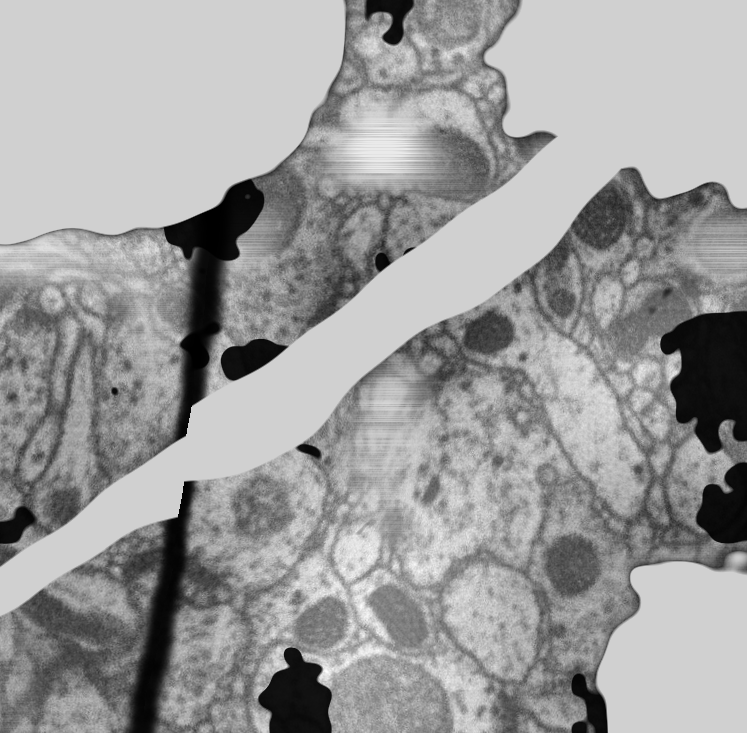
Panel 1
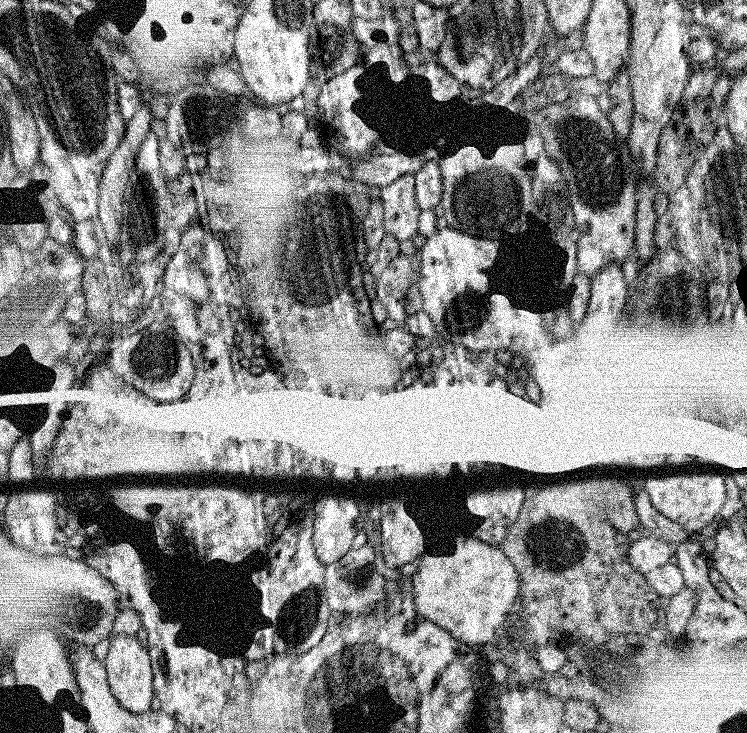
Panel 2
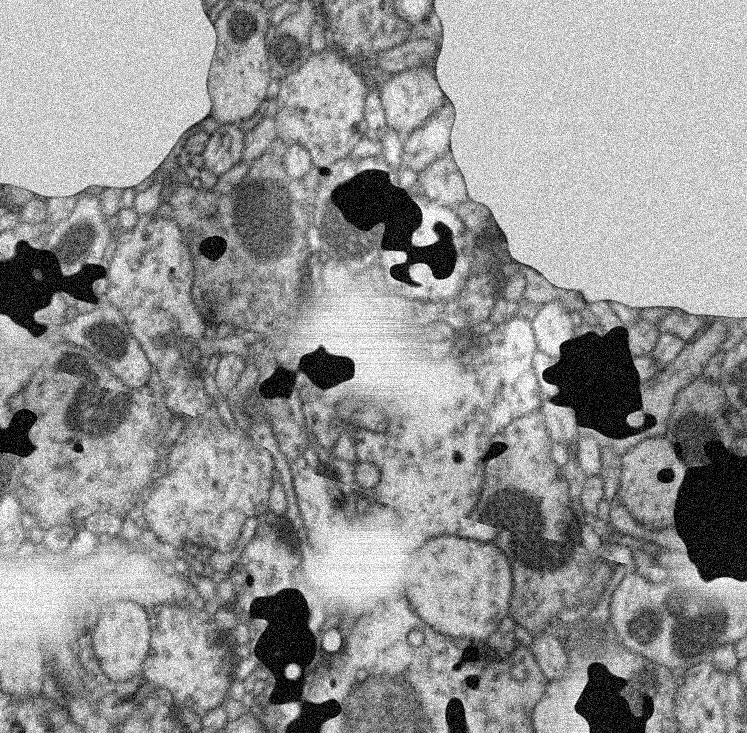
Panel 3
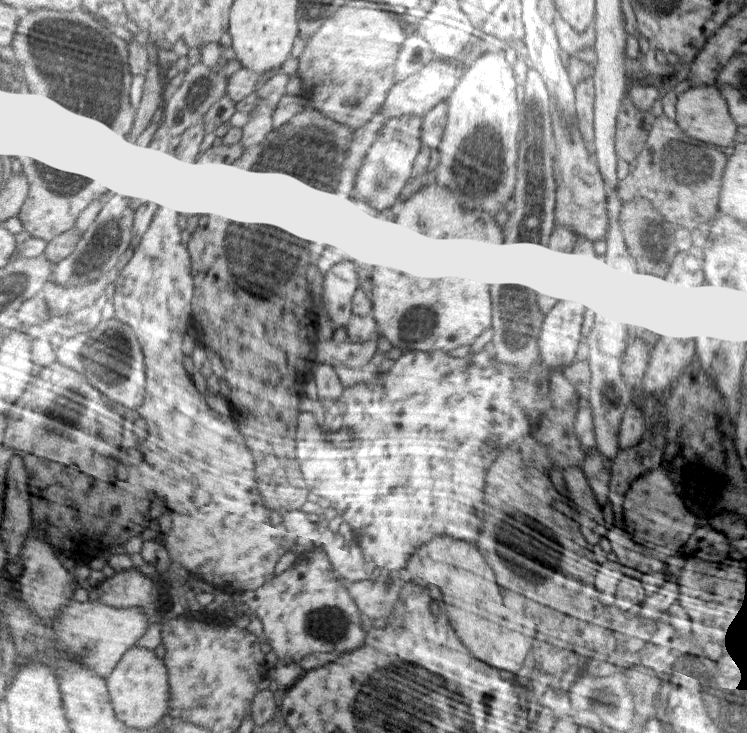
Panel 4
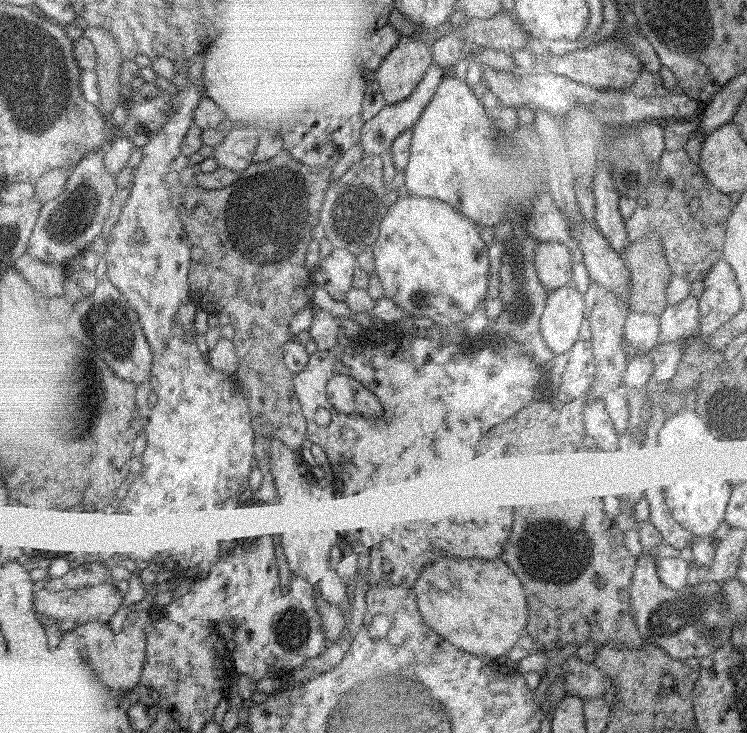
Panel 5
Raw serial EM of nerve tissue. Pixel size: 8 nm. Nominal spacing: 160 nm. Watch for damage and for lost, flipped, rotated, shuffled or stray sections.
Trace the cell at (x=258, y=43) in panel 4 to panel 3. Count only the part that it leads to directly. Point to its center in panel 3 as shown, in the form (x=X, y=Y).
(x=231, y=72)

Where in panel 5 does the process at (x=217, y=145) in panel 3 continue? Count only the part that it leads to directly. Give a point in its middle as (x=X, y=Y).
(x=234, y=154)

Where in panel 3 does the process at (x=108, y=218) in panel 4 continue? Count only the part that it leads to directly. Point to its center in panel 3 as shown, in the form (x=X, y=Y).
(x=76, y=246)

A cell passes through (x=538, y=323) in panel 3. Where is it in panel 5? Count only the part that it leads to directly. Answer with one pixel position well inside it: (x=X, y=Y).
(x=561, y=322)

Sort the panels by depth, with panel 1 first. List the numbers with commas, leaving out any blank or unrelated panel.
1, 2, 4, 5, 3

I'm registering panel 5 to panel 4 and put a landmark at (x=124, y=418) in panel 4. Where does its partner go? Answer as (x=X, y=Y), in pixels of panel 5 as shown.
(x=139, y=387)

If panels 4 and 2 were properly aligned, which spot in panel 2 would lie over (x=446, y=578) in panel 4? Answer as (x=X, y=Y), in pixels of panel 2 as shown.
(x=446, y=567)

